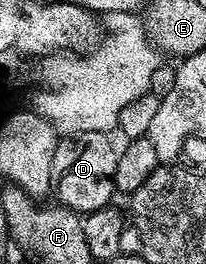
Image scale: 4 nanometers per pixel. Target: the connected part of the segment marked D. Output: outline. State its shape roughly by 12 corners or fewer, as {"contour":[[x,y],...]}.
{"contour":[[101,131],[60,138],[53,195],[76,213],[116,194],[117,147]]}

